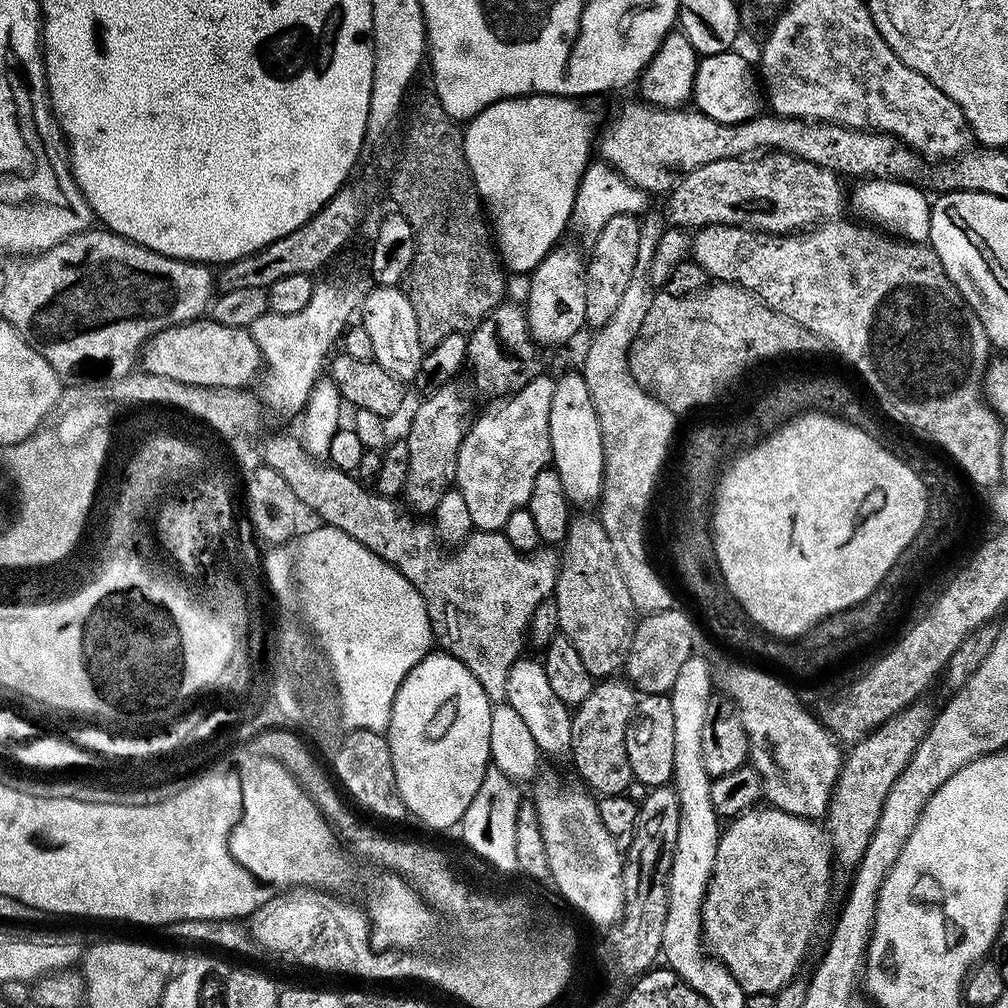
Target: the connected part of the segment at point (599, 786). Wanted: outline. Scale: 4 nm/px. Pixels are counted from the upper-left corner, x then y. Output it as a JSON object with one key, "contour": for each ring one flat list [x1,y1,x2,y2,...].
{"contour":[[604,678,593,683,586,702,582,702,571,713,570,759,572,758,572,764,576,767,577,774,585,780,583,783,597,797,613,798,612,796,622,795,628,787,633,787,630,758,626,758,626,730,636,712,637,703,638,693,627,679]]}

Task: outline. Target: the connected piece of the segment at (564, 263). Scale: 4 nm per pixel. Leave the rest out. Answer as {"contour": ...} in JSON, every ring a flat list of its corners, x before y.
{"contour":[[557,246,542,258,537,268,529,275,529,294,526,301,528,329,537,345,552,348,564,344,579,328,585,327,586,286,584,269,586,260,572,248]]}

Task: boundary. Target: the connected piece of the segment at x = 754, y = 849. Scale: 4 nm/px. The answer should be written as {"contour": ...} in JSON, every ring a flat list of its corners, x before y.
{"contour":[[760,806,755,810,742,812,731,821,732,824,723,829,720,833,718,850,714,858,714,870,704,895,703,906,700,912,701,933,705,945,710,949,711,955,720,963,725,964,734,974,734,978,742,986,746,994,751,993,771,993,775,994,780,989,785,988,792,980,797,979,800,963,808,956,808,947,812,944,812,935,816,932,816,927,820,924,820,915,824,912,824,907,828,904,828,895,832,892,832,864,834,865,834,853,832,851,832,841,829,840,827,831,820,828,815,819,795,816,789,812,782,811,781,808,771,806]]}

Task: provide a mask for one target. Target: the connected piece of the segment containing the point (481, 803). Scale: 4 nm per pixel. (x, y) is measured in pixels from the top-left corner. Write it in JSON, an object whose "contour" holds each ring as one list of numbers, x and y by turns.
{"contour":[[489,766,482,786,478,786,478,794,474,794,474,802,470,802,458,825,458,833,468,843,469,850,477,852,486,863,493,864,496,868,512,870,518,862,518,853,514,850,514,826,522,796,516,788,519,788,517,781,495,766]]}

